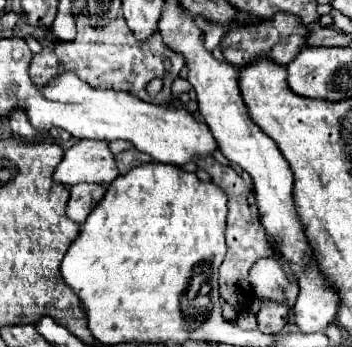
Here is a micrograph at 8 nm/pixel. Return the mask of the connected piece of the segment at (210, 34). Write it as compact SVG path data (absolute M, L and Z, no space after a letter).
M195 16L194 22L197 27L205 32L205 48L207 50L213 50L215 46L219 46L219 42L221 42L221 38L225 34L225 30L223 30L221 24L213 26L213 24L201 16Z

